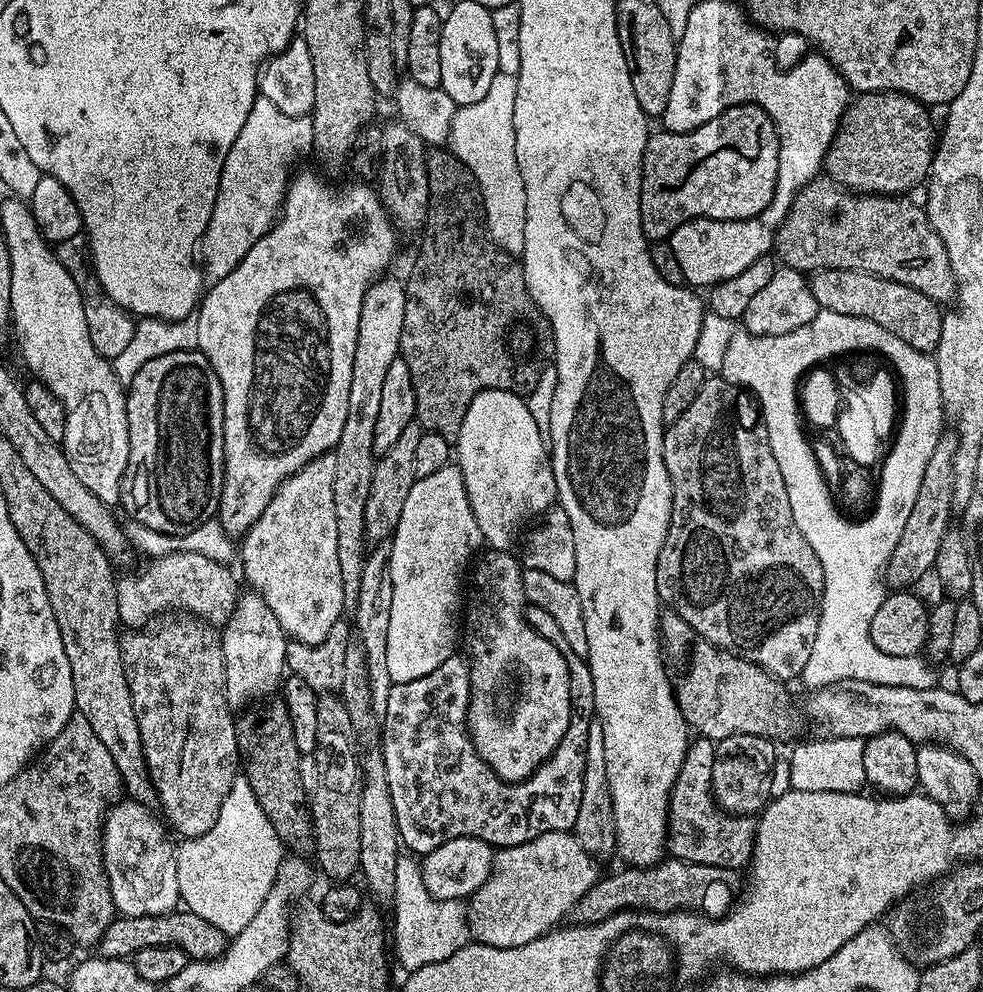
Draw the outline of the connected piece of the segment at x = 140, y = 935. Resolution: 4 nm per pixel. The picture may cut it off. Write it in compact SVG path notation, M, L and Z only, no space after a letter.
M173 910L161 916L121 916L117 915L106 926L98 945L99 955L105 960L128 960L138 950L146 946L174 946L188 955L189 961L212 960L221 956L230 943L222 930L210 926L198 914L187 910Z

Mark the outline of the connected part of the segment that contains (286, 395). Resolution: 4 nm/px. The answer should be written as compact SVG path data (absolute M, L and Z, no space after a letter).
M299 171L289 179L288 191L284 193L284 207L271 230L262 238L258 238L258 242L254 242L254 246L250 246L250 254L246 254L246 258L242 258L242 262L238 262L238 266L234 270L230 270L230 274L226 274L226 278L215 281L215 283L211 285L212 289L209 287L207 291L203 293L202 299L198 305L198 311L195 313L196 325L198 326L198 351L207 358L210 362L210 366L214 366L214 374L218 374L218 382L222 382L222 398L224 399L224 481L222 482L218 519L221 526L232 538L243 537L244 533L252 527L253 522L262 514L262 510L266 510L266 506L274 498L274 494L279 490L283 480L289 480L295 472L302 470L302 466L306 466L314 458L321 456L323 452L333 451L336 444L339 442L342 435L342 425L345 424L346 421L346 410L350 406L350 374L354 374L354 346L358 342L358 318L360 317L362 298L366 294L369 284L387 273L384 271L387 270L388 263L391 262L392 255L396 252L396 236L398 237L398 232L388 216L387 210L384 209L384 205L380 203L380 198L375 187L367 188L364 184L348 184L345 188L340 188L335 192L330 185L323 184L314 173L298 172Z

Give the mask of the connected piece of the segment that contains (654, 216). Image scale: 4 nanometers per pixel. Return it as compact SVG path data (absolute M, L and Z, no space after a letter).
M734 104L718 118L697 123L687 130L664 130L668 132L653 131L646 142L644 151L644 161L640 167L640 177L642 178L642 190L640 191L640 217L642 218L642 230L644 235L652 242L667 241L669 236L691 220L749 220L756 215L762 214L771 200L774 198L775 180L779 178L779 136L776 127L770 117L760 109L759 104Z

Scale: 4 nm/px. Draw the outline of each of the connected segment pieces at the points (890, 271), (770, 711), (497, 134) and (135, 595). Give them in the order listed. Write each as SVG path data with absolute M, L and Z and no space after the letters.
M819 180L806 184L794 198L782 226L776 231L775 255L779 263L805 274L822 268L830 270L850 270L865 272L871 276L881 276L894 282L902 282L926 298L944 306L955 301L956 283L954 272L947 257L946 246L935 232L927 218L925 209L918 203L911 204L900 194L855 194L843 195L825 188Z
M661 611L658 631L663 655L684 668L680 681L675 681L674 695L680 713L693 733L713 742L721 742L739 732L772 736L776 732L776 720L791 714L788 692L784 689L787 687L781 681L756 664L724 648L715 648L709 640L699 639L677 612Z
M497 72L483 98L457 107L447 143L451 155L470 169L480 187L489 236L498 247L514 257L524 251L526 230L526 186L514 154L514 98L517 94L515 76Z
M171 552L165 556L157 556L151 561L152 564L149 568L144 568L141 570L137 576L120 576L116 582L116 597L118 598L118 614L120 615L120 624L123 625L125 629L135 630L142 629L155 617L157 614L155 612L160 612L163 608L172 608L168 610L183 610L185 613L191 614L193 617L197 617L202 621L207 622L212 626L222 626L227 620L232 616L232 611L236 609L236 601L238 599L238 591L236 592L236 580L232 577L231 567L225 566L223 563L218 561L212 561L210 558L203 557L202 554L190 553L190 552Z

